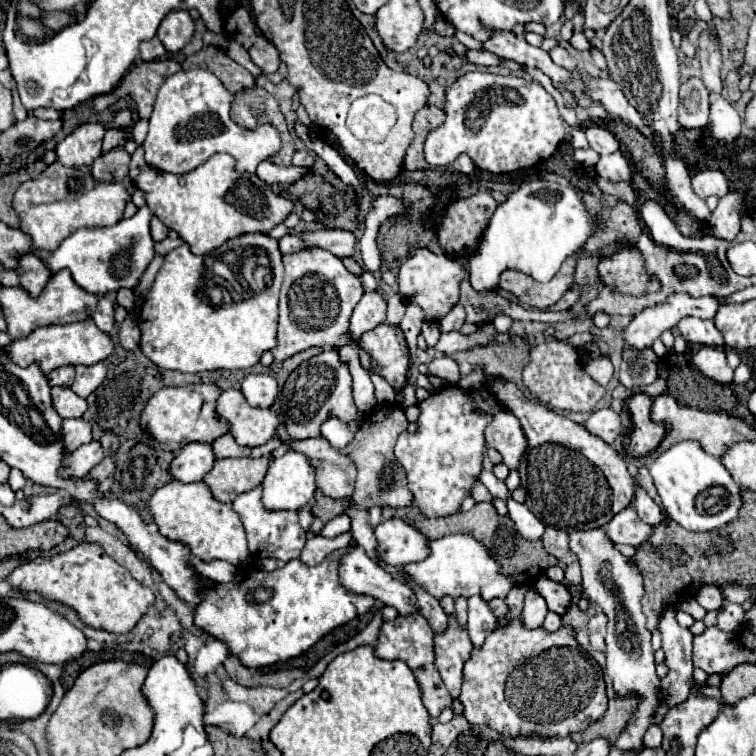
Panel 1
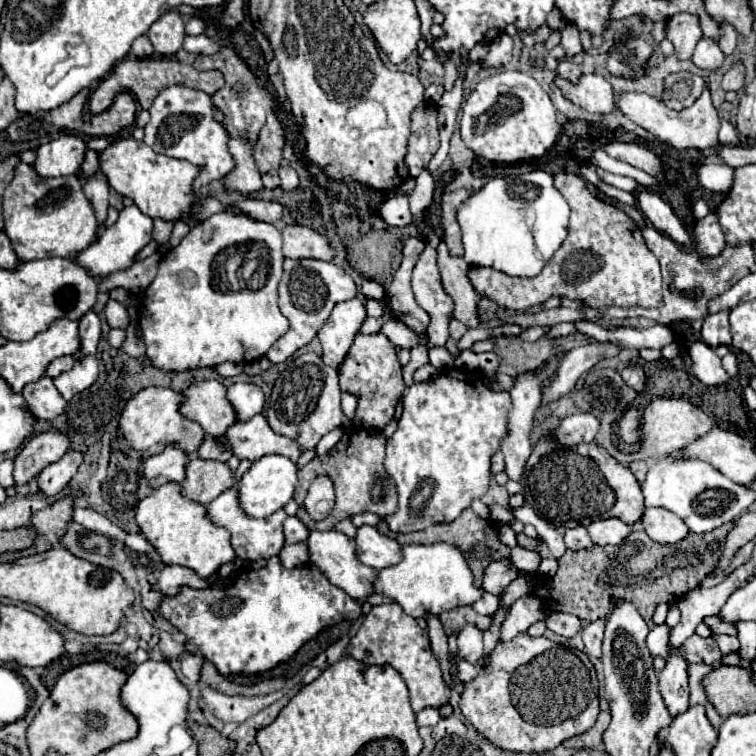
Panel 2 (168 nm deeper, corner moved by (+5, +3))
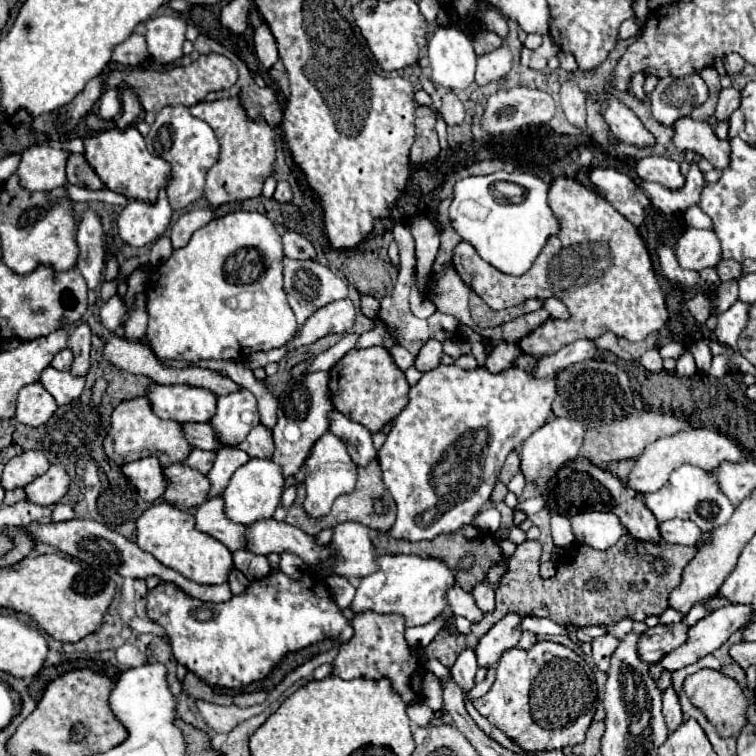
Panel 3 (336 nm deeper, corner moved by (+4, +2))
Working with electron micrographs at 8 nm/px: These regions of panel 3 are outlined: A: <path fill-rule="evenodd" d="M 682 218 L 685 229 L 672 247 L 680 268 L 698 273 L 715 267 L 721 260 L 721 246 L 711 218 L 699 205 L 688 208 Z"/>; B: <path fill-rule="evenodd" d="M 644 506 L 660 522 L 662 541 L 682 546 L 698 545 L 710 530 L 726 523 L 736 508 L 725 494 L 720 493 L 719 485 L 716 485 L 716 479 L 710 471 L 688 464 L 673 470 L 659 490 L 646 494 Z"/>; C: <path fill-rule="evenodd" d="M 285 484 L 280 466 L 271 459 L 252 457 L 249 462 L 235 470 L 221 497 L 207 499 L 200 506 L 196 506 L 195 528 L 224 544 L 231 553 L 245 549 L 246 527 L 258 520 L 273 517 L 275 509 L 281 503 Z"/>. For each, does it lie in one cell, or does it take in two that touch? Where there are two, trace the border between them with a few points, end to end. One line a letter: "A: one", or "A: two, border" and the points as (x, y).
A: two, border (685, 226), (697, 226), (713, 230)
B: two, border (660, 522), (674, 517), (686, 518), (690, 519), (705, 533)
C: two, border (221, 497), (223, 512), (232, 521), (246, 526)

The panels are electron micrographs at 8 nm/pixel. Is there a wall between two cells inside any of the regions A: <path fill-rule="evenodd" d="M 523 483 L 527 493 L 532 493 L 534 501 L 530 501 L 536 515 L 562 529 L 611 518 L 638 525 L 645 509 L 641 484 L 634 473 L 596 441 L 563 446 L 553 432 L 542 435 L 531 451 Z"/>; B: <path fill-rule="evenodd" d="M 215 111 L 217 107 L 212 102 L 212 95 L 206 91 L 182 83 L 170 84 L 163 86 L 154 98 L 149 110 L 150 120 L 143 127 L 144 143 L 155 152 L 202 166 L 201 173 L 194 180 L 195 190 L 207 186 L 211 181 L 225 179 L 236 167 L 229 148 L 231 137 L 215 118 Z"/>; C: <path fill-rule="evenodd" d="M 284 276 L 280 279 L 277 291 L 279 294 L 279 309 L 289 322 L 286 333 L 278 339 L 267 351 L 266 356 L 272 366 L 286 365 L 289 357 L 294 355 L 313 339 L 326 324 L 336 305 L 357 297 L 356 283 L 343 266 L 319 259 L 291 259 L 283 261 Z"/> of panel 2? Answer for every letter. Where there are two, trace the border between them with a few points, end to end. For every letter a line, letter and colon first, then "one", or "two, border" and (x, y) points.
A: one
B: one
C: one

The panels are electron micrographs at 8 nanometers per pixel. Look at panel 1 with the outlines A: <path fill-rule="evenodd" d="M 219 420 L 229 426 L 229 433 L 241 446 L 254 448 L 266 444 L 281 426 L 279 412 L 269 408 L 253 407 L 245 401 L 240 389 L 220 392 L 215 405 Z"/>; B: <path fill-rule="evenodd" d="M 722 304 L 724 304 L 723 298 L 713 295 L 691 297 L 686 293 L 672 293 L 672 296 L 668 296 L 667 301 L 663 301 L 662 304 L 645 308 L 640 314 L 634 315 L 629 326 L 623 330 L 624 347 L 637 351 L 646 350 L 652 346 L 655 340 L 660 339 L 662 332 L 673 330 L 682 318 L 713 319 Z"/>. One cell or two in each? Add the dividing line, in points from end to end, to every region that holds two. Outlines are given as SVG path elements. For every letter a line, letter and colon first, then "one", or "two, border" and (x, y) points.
A: one
B: one

